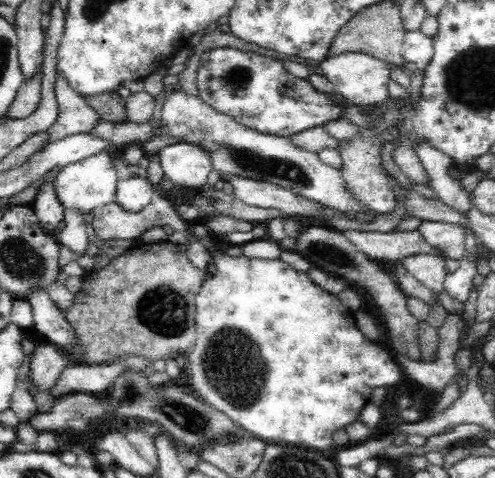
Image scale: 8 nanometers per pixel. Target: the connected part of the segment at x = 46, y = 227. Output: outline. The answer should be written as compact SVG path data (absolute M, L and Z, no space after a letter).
M54 180L40 186L39 194L30 205L43 231L56 237L57 226L63 221L65 209L58 202Z

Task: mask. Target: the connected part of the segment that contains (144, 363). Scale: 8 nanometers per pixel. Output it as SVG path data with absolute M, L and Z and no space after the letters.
M129 357L124 361L112 362L110 365L67 365L58 374L49 394L52 401L67 394L78 392L99 395L106 393L108 387L124 371L140 371L149 366L150 361L138 357Z

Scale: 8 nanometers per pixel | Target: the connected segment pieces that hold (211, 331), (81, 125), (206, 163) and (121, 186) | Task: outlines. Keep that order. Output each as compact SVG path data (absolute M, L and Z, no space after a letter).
M208 237L201 238L205 248L211 256L210 264L207 266L207 275L203 279L202 288L197 294L195 305L195 329L196 340L189 350L186 359L188 362L187 378L184 378L185 385L196 398L208 403L212 408L222 412L232 422L245 428L249 434L261 438L267 443L275 445L297 445L304 449L318 450L320 453L330 453L332 448L336 450L336 444L332 434L336 430L345 428L358 420L360 411L371 400L372 391L378 387L392 386L400 382L401 367L390 358L385 349L379 347L372 339L368 339L358 327L356 327L356 312L350 312L337 295L326 292L321 286L314 284L307 273L296 270L293 266L282 262L282 259L262 260L260 258L246 258L242 255L230 257L221 253L223 248L215 239Z
M55 72L54 97L58 106L58 117L46 131L47 142L39 148L38 152L46 150L48 144L54 144L56 140L62 140L72 134L80 134L90 131L99 120L97 113L70 87L70 83L59 73Z
M176 143L157 152L163 176L182 187L202 188L212 171L209 152L192 143Z
M128 177L118 178L114 202L131 214L142 212L152 202L154 189L149 180Z

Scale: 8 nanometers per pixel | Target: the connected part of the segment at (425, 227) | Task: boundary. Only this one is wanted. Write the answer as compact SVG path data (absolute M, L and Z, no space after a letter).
M422 220L416 229L422 238L452 260L460 260L465 253L465 230L448 223Z

